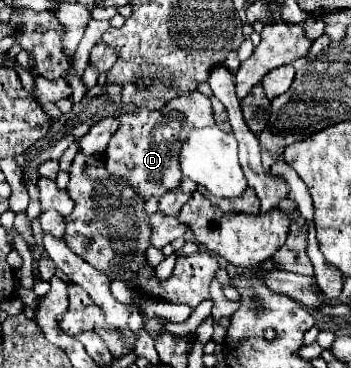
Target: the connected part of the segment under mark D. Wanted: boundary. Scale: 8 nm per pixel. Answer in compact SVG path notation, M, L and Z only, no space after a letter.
M199 90L181 94L165 104L159 112L151 112L147 108L137 108L131 114L121 114L121 128L111 138L105 160L107 170L113 176L121 176L127 184L143 198L163 196L165 192L177 188L181 184L181 170L179 170L179 148L187 138L187 132L193 128L213 126L213 110L211 100L201 94Z

